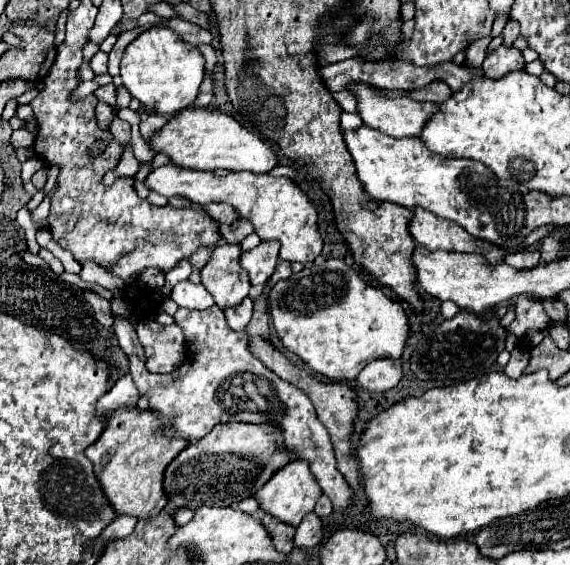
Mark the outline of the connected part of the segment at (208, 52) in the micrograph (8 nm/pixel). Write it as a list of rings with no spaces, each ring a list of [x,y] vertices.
[[[200,43],[196,47],[198,47],[198,51],[202,51],[202,57],[206,59],[206,71],[212,73],[212,69],[216,65],[216,51],[210,45],[204,45],[204,43]]]

